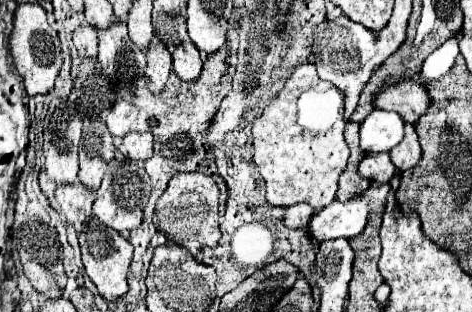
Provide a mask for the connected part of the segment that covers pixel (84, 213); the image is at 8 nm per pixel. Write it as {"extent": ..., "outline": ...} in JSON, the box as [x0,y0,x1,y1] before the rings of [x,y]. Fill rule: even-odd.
{"extent":[56,182,96,232],"outline":[[[72,182],[72,184],[60,184],[56,188],[56,200],[66,214],[68,222],[80,232],[84,222],[92,218],[92,204],[94,204],[96,194],[88,190],[82,182]]]}

